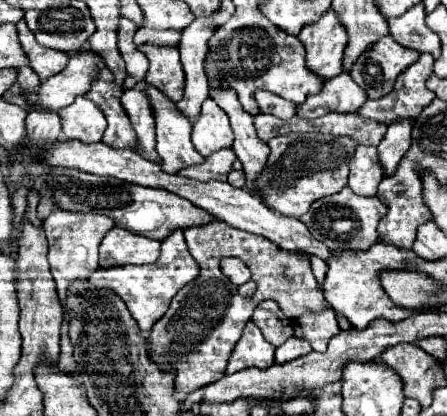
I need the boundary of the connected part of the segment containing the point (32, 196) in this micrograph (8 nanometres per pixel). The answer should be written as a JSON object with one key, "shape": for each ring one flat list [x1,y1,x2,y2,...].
{"shape":[[30,188,30,194,28,194,28,218,32,220,32,224,40,226,42,222,36,218,36,206,38,206,38,194,34,188]]}

